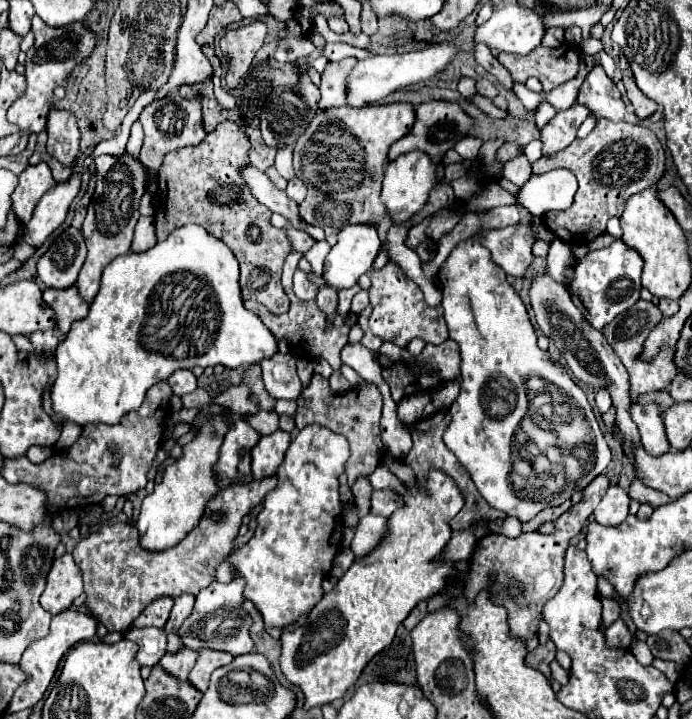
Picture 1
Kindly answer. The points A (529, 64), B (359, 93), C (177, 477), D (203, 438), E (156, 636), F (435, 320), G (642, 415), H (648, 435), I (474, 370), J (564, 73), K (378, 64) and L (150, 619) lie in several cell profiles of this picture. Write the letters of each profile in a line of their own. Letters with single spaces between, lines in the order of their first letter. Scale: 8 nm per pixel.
A J
B K
C D
E
F
G H
I
L

